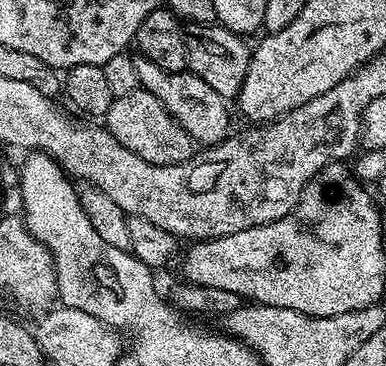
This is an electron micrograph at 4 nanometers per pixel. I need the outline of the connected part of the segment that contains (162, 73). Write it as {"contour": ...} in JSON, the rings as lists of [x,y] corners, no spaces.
{"contour":[[[139,54],[133,55],[132,61],[134,62],[134,70],[138,70],[140,87],[152,92],[154,98],[158,98],[158,102],[162,102],[162,106],[166,106],[166,110],[180,123],[180,127],[184,129],[189,140],[200,146],[211,146],[228,139],[230,135],[230,129],[228,129],[229,101],[222,94],[215,93],[206,82],[202,82],[202,78],[198,78],[198,74],[187,70],[182,72],[162,70],[162,66],[155,65],[154,62],[150,62],[148,58]]]}

